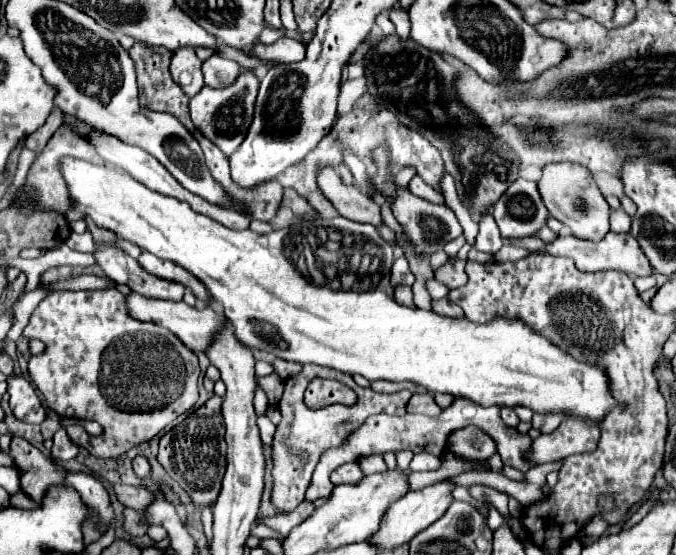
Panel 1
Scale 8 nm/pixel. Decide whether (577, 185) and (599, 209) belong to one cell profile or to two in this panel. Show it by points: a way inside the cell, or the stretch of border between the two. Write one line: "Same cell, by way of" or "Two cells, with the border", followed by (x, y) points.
Same cell, by way of (588, 195)

